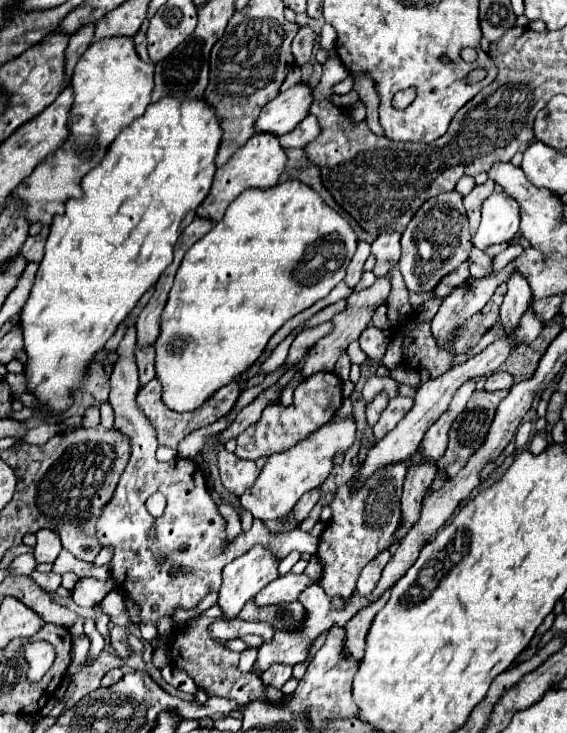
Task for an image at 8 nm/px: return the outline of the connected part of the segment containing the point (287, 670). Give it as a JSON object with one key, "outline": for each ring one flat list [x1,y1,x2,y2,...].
{"outline":[[275,663,275,665,271,665,271,667,261,675,261,679,263,679,265,685,271,685,271,687,275,687,275,689,281,689,283,683,285,683,287,679,291,679,291,671,293,671,293,665]]}

